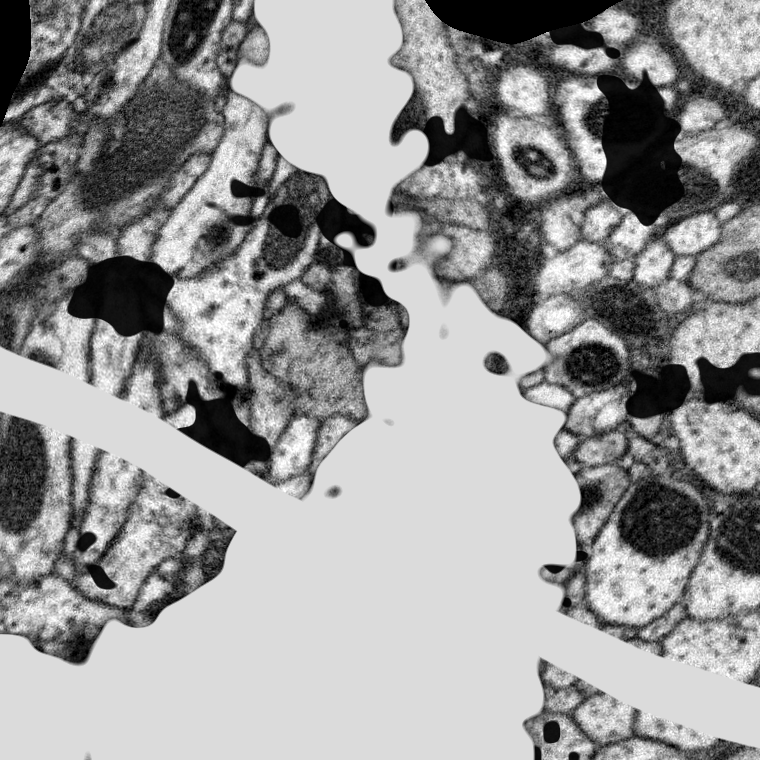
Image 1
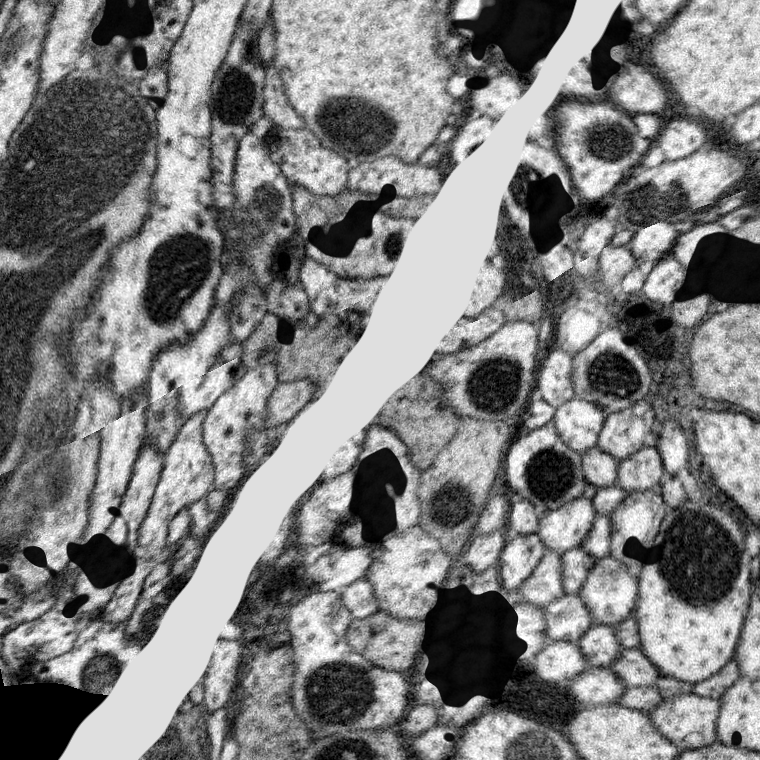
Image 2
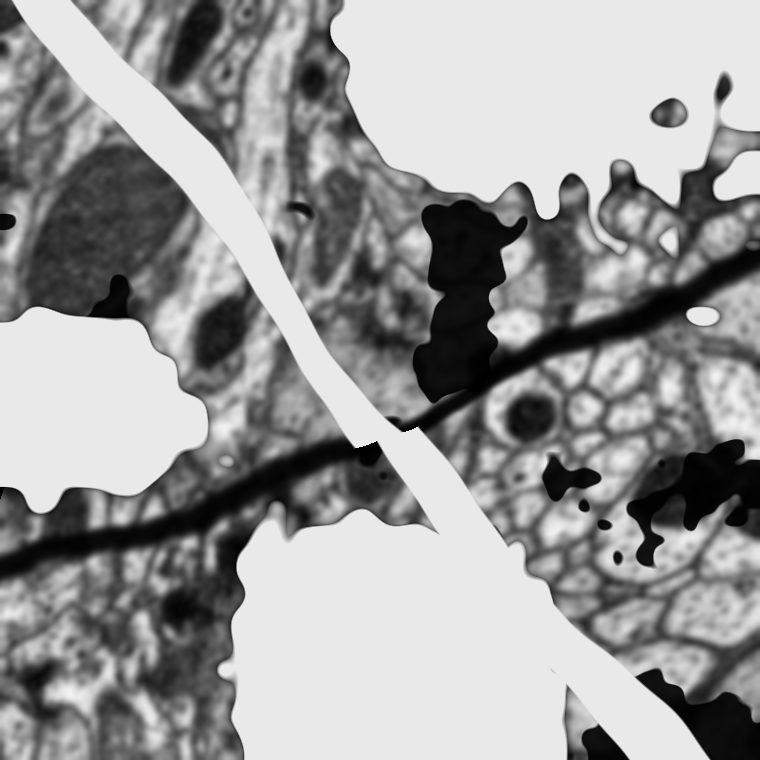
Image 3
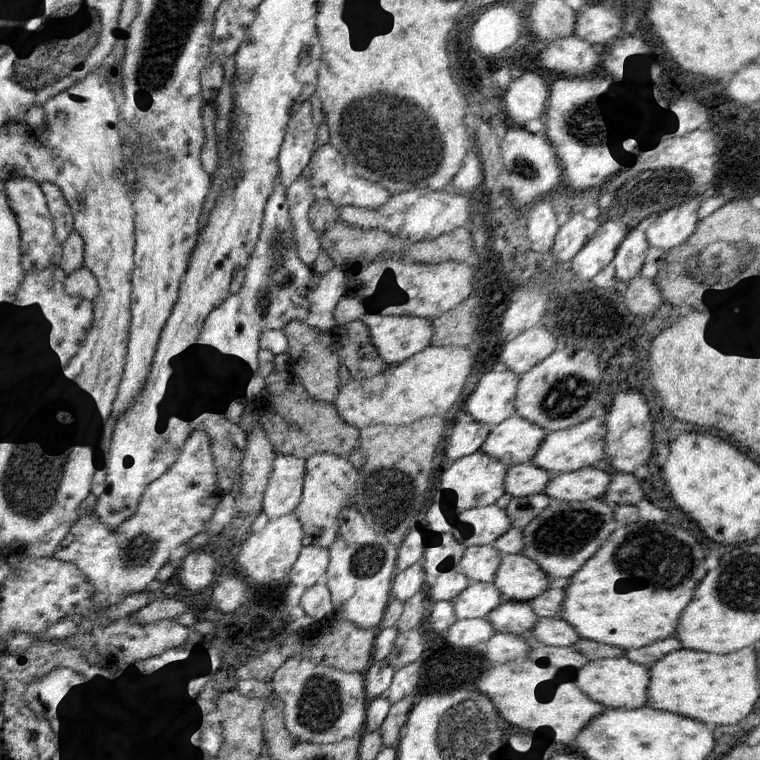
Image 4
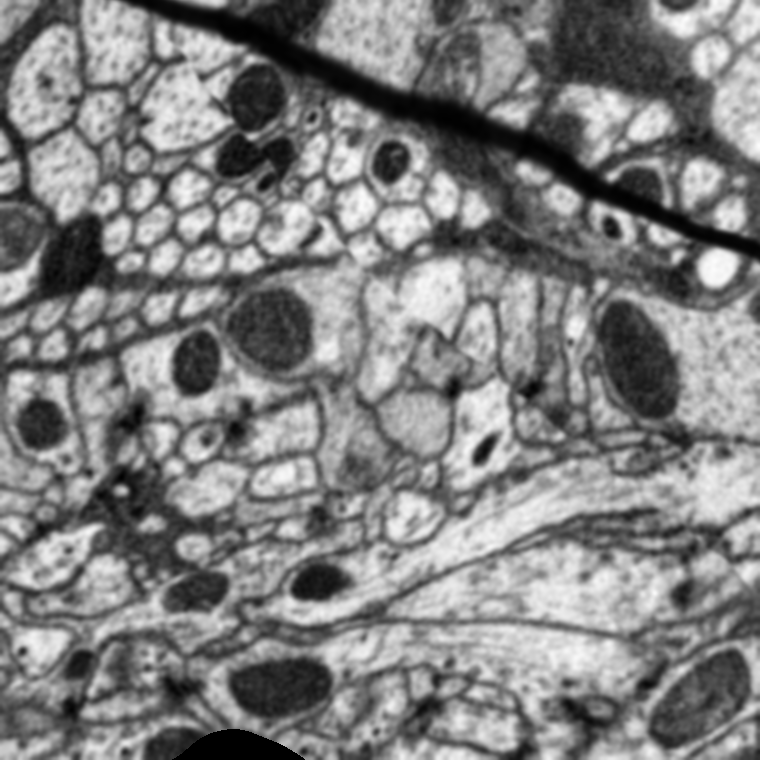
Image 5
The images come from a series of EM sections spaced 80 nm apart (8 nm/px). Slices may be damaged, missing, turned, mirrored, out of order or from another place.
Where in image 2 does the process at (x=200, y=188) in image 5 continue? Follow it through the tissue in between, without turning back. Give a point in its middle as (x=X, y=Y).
(x=611, y=591)

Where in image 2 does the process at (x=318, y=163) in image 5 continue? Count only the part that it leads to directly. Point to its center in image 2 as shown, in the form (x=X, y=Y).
(x=643, y=471)

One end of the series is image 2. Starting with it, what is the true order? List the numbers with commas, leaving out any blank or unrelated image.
2, 3, 1, 4, 5

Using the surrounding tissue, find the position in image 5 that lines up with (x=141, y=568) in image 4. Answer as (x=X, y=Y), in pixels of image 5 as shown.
(x=181, y=586)

